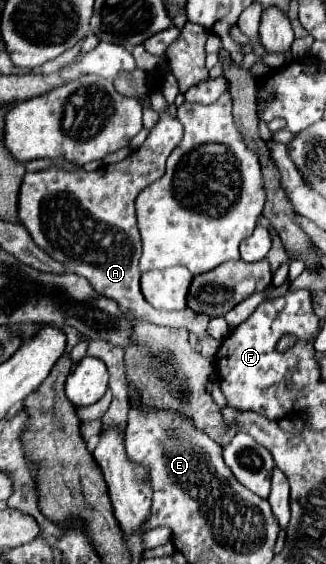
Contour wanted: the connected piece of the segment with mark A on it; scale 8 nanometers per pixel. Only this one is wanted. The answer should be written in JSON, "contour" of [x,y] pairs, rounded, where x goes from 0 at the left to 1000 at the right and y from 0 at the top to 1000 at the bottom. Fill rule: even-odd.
{"contour":[[[494,204],[488,218],[451,239],[445,254],[365,289],[316,293],[291,303],[187,303],[156,296],[113,307],[77,307],[58,335],[52,378],[58,392],[83,402],[101,427],[150,456],[193,466],[206,480],[267,491],[291,516],[353,530],[371,544],[390,544],[390,551],[402,551],[402,559],[414,559],[414,566],[426,569],[457,569],[469,576],[500,580],[580,583],[617,608],[617,629],[653,633],[672,619],[672,605],[635,590],[641,562],[629,555],[610,559],[580,548],[537,555],[475,551],[445,534],[426,512],[433,417],[408,356],[439,332],[500,310],[506,285],[555,246],[555,218],[543,211]]]}

